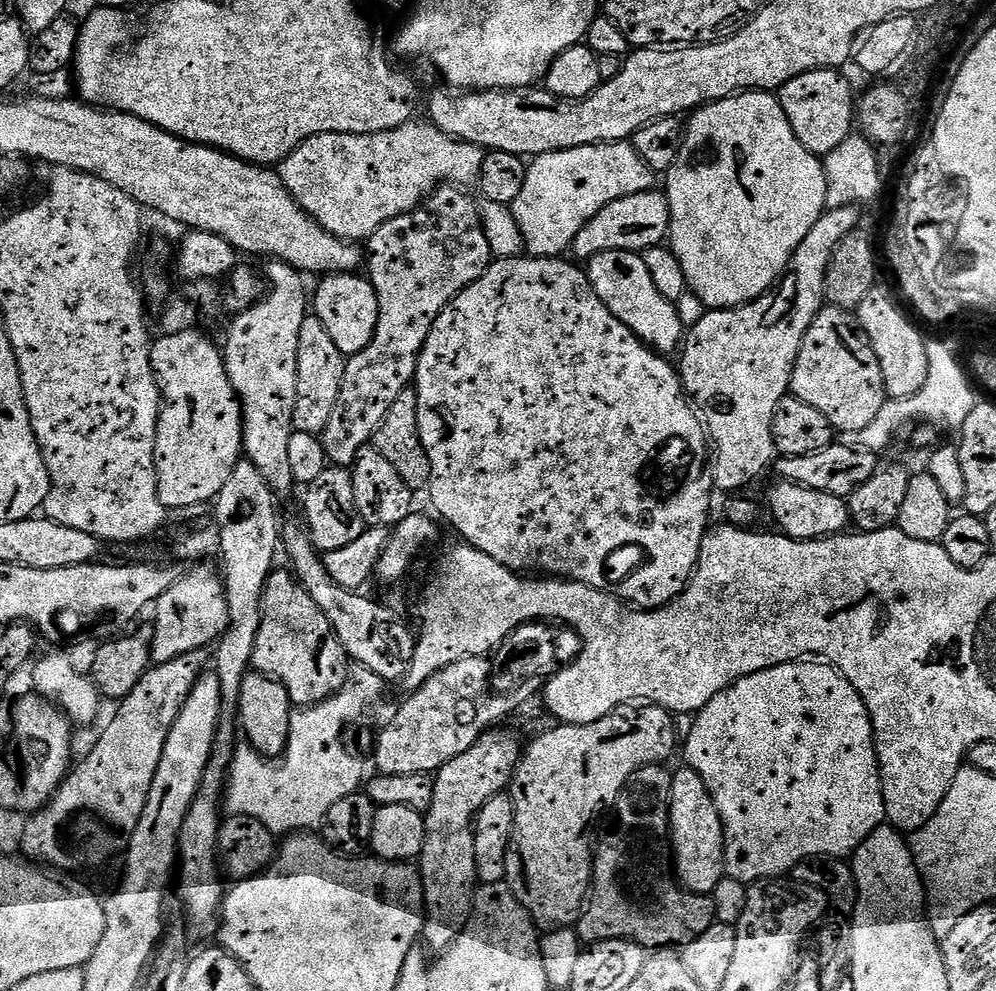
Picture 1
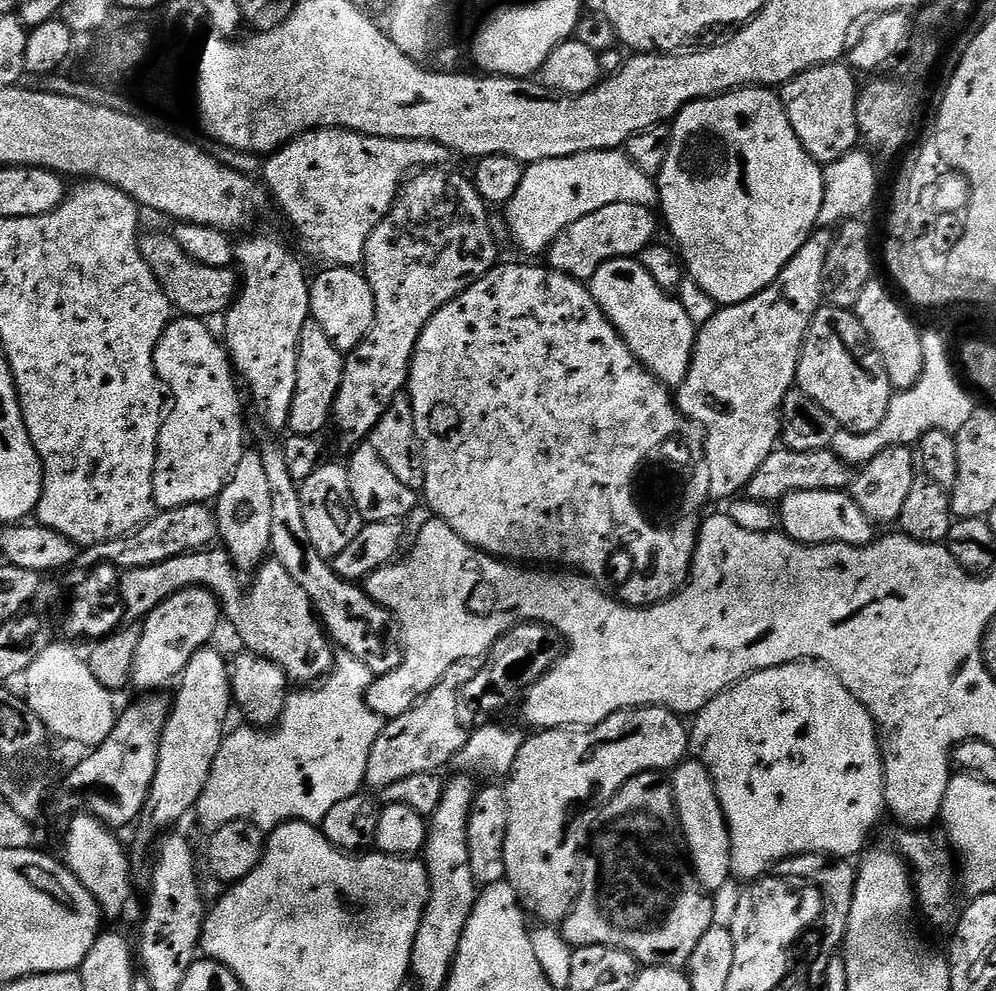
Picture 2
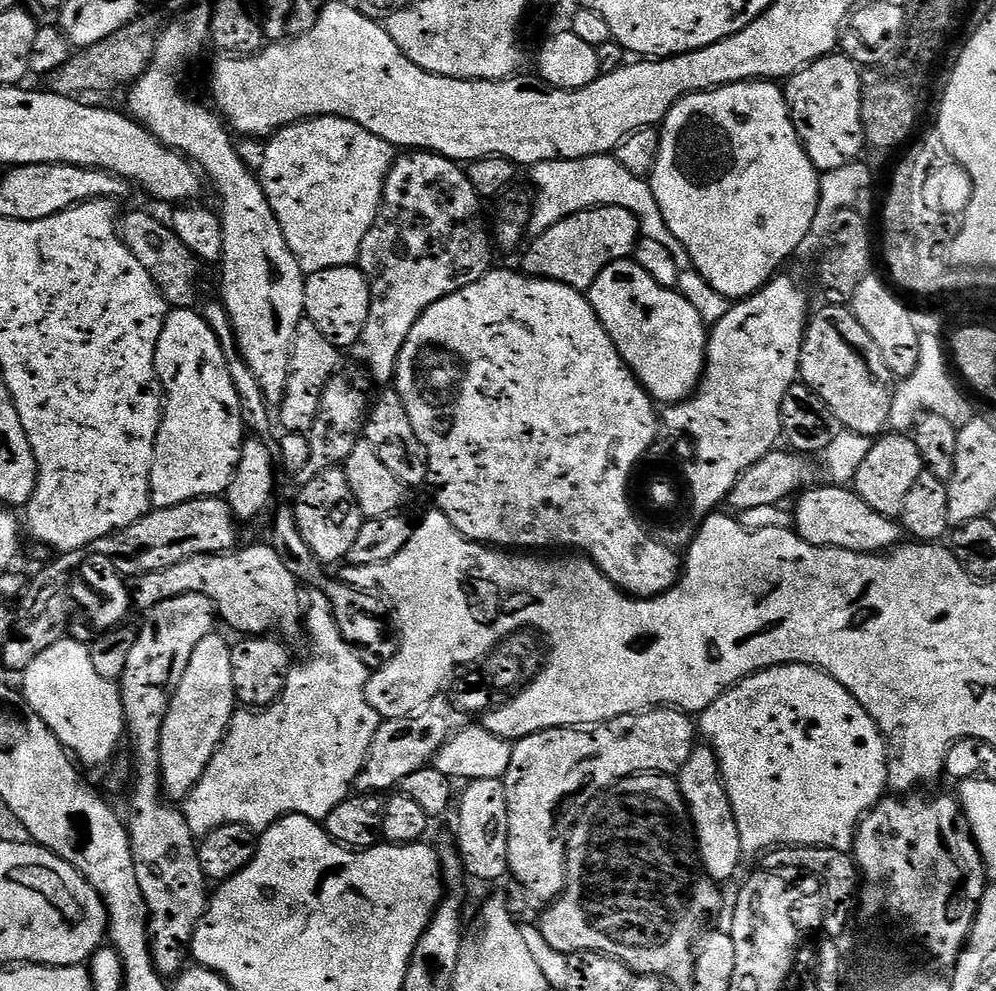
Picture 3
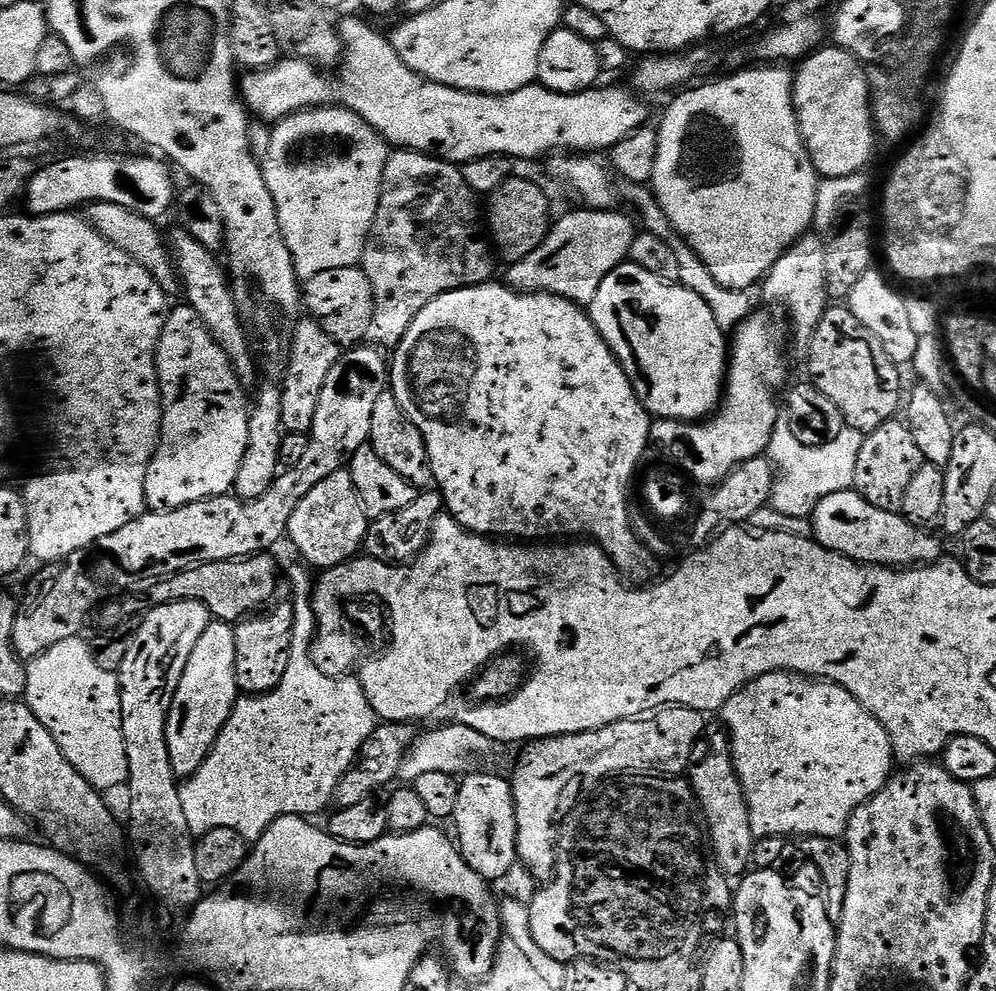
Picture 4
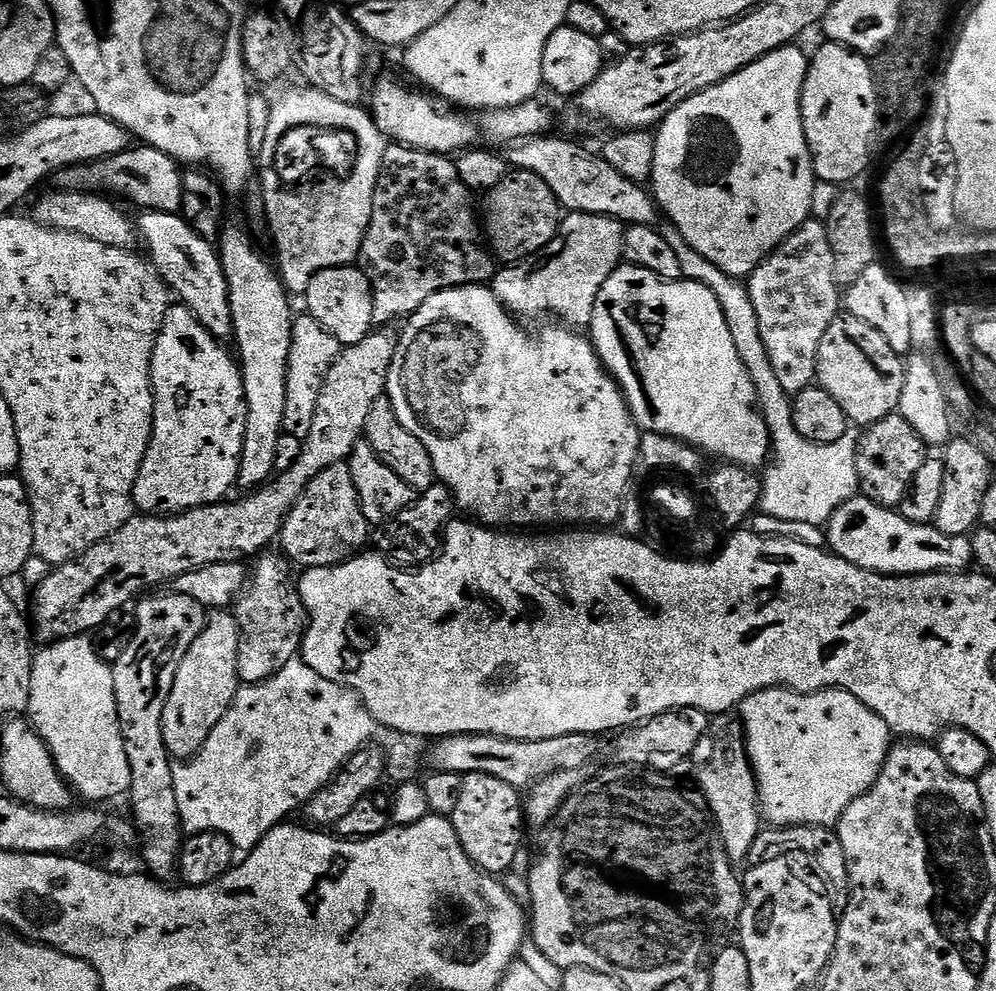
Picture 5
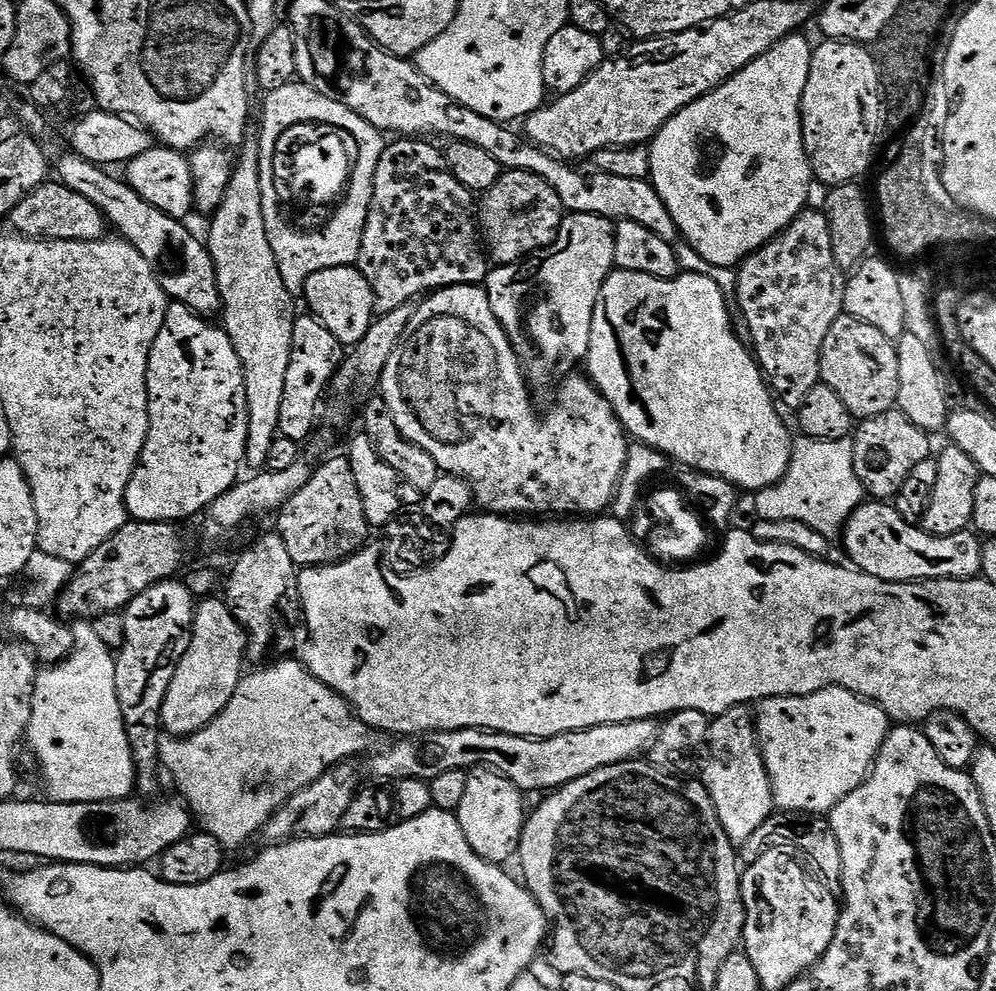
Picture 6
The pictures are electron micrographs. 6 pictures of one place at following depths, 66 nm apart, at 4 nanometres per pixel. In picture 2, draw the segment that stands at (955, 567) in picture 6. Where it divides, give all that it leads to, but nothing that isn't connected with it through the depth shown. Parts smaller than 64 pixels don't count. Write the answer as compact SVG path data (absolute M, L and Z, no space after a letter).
M806 490L792 492L778 504L778 524L784 535L799 544L849 544L862 546L874 539L874 525L847 491Z

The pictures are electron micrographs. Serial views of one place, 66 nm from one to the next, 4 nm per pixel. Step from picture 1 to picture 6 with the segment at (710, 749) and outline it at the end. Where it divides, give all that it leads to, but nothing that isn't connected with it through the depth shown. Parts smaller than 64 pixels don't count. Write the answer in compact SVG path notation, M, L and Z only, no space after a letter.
M845 688L818 690L809 696L771 696L769 700L763 701L763 703L759 705L759 708L758 715L756 716L756 733L760 736L760 749L764 755L766 770L770 774L772 793L776 799L776 808L785 812L802 812L805 814L811 814L811 812L831 813L832 808L838 806L838 802L842 802L842 798L846 798L846 794L858 790L858 786L862 786L862 782L865 778L872 773L876 755L880 752L882 742L888 737L890 731L888 716L880 709L879 704L866 700L863 696L856 696Z

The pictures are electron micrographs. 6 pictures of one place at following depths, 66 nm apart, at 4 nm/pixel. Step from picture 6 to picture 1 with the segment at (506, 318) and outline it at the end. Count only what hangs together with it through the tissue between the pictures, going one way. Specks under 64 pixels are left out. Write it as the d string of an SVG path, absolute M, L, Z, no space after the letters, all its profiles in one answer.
M653 190L642 194L630 194L630 198L618 198L614 202L610 202L610 206L598 210L598 214L594 214L594 218L590 218L586 222L586 226L582 226L578 238L574 238L570 252L571 255L576 255L577 258L575 257L575 259L577 261L581 260L580 262L593 260L603 252L634 252L642 254L648 248L661 247L668 240L668 227L671 221L670 202L663 191Z

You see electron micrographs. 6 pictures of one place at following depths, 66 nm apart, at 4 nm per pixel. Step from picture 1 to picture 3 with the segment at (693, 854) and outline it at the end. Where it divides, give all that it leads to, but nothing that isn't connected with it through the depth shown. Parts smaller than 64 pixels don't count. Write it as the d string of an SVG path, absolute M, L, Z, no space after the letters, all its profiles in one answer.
M697 746L686 758L686 766L678 774L678 783L682 798L688 804L688 814L692 818L692 827L700 854L700 863L708 872L708 877L717 882L731 881L740 868L740 860L745 859L742 850L742 838L738 838L738 822L734 822L734 810L730 806L730 798L724 789L724 779L720 776L720 763L712 749L707 746Z

